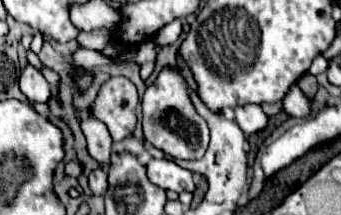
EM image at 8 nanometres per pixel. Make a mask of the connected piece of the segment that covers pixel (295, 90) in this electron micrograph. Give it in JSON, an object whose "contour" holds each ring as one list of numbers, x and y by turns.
{"contour":[[294,85,282,101,284,111,292,117,308,117,312,109,312,97,306,97,298,85]]}

